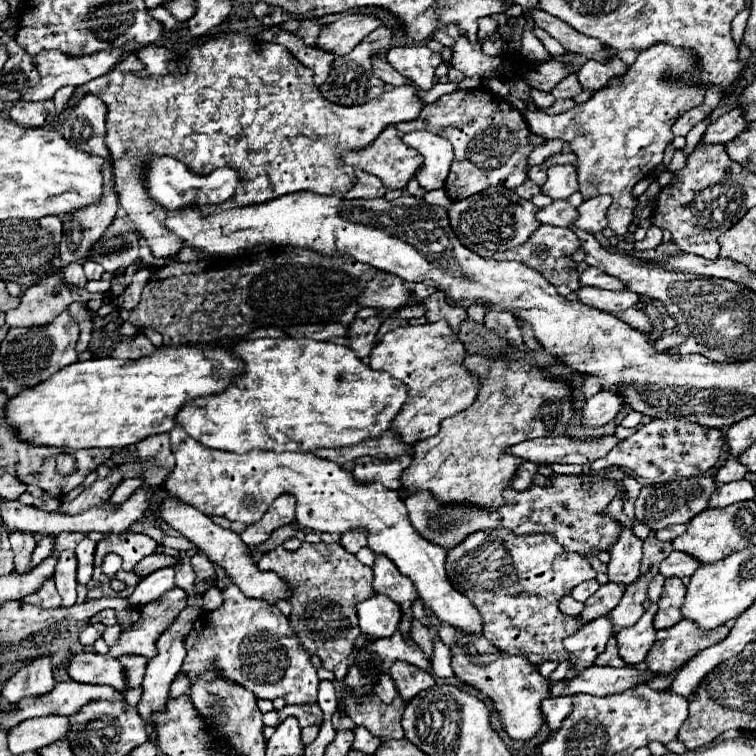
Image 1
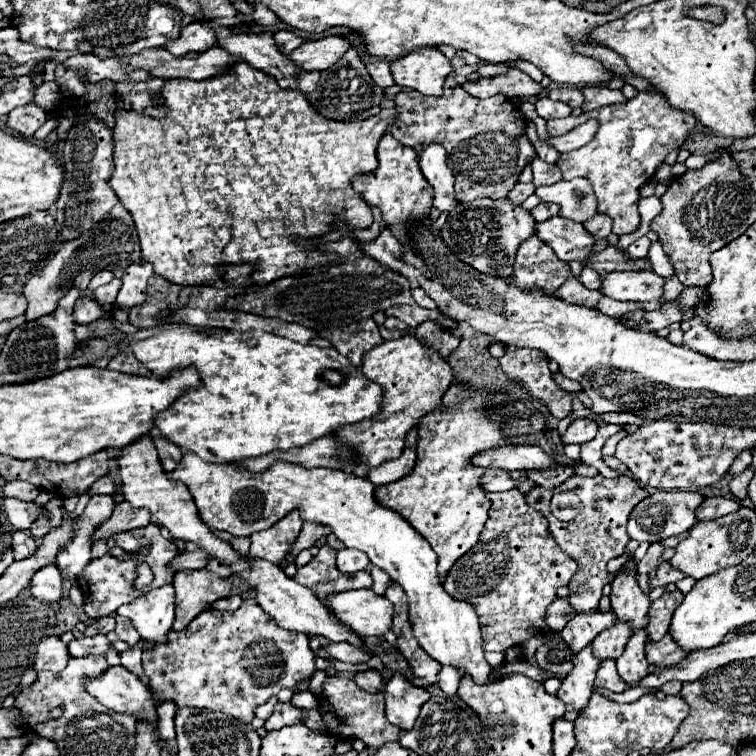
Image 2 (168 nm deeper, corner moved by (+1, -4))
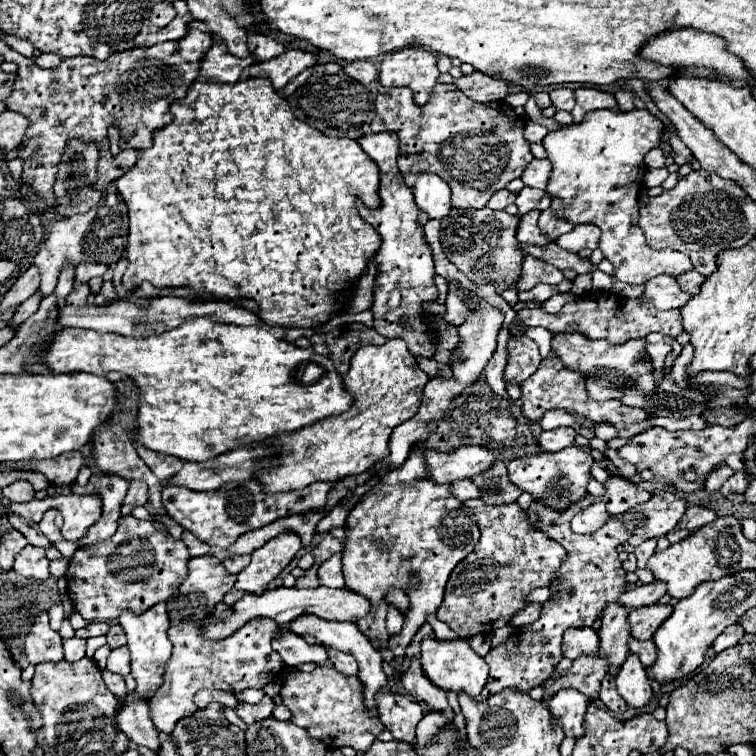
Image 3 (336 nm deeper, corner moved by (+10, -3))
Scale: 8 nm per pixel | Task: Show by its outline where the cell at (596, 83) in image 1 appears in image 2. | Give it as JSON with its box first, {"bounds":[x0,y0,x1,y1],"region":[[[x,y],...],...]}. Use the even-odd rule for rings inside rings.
{"bounds":[581,84,627,112],"region":[[[603,84],[583,86],[581,92],[585,96],[585,102],[583,102],[583,110],[585,112],[601,108],[601,106],[609,106],[609,104],[619,104],[619,102],[627,100],[621,90],[611,90],[607,86],[603,86]]]}

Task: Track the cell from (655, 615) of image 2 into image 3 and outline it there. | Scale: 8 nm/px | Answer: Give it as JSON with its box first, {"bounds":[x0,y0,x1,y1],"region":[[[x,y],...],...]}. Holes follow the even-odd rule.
{"bounds":[628,605,674,641],"region":[[[650,605],[650,607],[638,607],[632,609],[628,615],[628,623],[630,623],[630,633],[632,637],[644,641],[644,639],[652,639],[654,631],[672,615],[674,607],[672,605]]]}

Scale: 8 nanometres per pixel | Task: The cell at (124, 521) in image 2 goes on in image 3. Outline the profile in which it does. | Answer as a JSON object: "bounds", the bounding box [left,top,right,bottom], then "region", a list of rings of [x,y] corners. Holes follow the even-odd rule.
{"bounds":[122,483,148,515],"region":[[[130,483],[126,501],[122,505],[122,515],[128,515],[136,505],[146,505],[148,503],[148,485],[146,483]]]}

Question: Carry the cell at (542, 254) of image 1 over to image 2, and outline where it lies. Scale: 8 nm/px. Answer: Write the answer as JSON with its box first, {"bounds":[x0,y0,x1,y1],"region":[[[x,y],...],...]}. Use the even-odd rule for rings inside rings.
{"bounds":[513,236,573,294],"region":[[[531,236],[525,240],[515,256],[513,264],[513,278],[521,288],[543,288],[547,294],[555,294],[555,290],[573,278],[569,264],[563,260],[557,260],[555,252],[539,240],[537,236]]]}

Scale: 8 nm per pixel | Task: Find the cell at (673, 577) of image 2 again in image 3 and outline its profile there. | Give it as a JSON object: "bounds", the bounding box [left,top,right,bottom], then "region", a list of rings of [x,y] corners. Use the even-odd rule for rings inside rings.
{"bounds":[618,581,666,609],"region":[[[652,581],[650,585],[636,585],[636,587],[628,589],[624,595],[620,595],[618,605],[628,607],[628,609],[654,605],[654,603],[658,603],[658,599],[664,593],[666,593],[666,587],[664,587],[664,583],[658,583],[658,581]]]}

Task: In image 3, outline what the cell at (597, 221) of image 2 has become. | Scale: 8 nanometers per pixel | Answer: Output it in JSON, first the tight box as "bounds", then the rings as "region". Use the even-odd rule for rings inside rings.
{"bounds":[556,225,600,253],"region":[[[576,225],[570,233],[564,233],[556,243],[572,253],[578,253],[580,249],[596,249],[600,239],[600,229],[596,225]]]}

